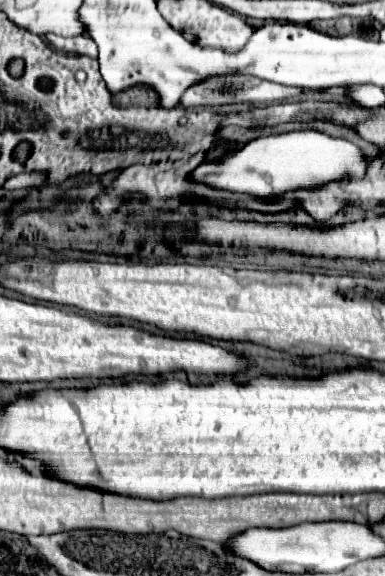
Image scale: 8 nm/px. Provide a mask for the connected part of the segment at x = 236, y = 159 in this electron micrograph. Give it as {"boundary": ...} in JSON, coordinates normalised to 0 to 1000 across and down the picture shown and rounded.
{"boundary":[[[821,226],[686,236],[639,250],[629,260],[597,264],[577,281],[525,281],[509,295],[494,299],[494,313],[551,323],[561,330],[597,330],[701,347],[743,333],[816,330],[857,316],[940,309],[951,302],[951,281],[945,260],[935,253],[940,240],[914,247],[894,240],[862,240]]]}

